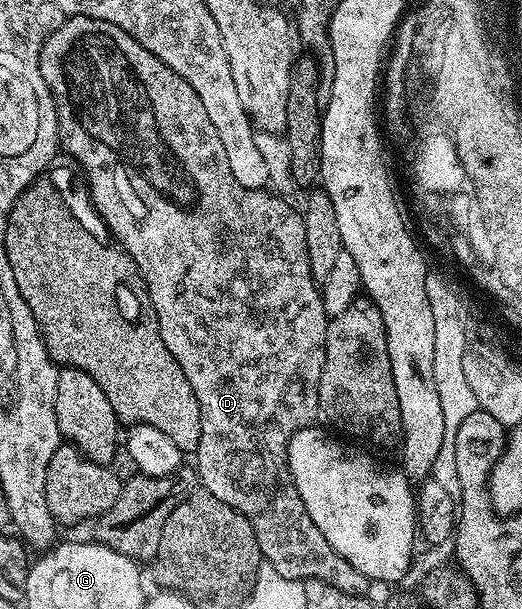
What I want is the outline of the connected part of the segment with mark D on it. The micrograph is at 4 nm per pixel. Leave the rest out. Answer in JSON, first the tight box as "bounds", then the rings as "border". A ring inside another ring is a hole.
{"bounds":[40,16,365,593],"border":[[[65,16],[59,27],[44,40],[40,48],[40,70],[42,79],[46,79],[48,90],[56,104],[58,115],[59,148],[64,149],[80,164],[84,172],[83,180],[96,207],[100,218],[108,226],[108,232],[118,242],[121,249],[126,250],[134,259],[138,271],[144,276],[148,285],[148,294],[158,319],[158,327],[162,335],[162,343],[178,359],[178,367],[190,379],[190,387],[194,387],[194,395],[198,399],[198,407],[202,411],[202,439],[194,454],[196,469],[200,472],[200,481],[205,490],[224,503],[245,513],[256,531],[259,539],[260,552],[263,560],[282,571],[287,577],[329,581],[339,589],[351,593],[363,590],[365,576],[359,572],[343,554],[336,552],[326,535],[318,529],[318,523],[310,517],[306,503],[302,503],[302,495],[298,495],[298,487],[288,470],[288,438],[298,429],[307,429],[320,413],[320,376],[326,363],[326,335],[328,334],[329,315],[324,309],[320,285],[312,277],[310,259],[306,251],[306,227],[301,210],[291,209],[283,196],[269,191],[264,187],[253,187],[238,183],[230,172],[230,163],[226,159],[226,147],[222,147],[222,139],[214,123],[210,123],[210,115],[206,115],[206,107],[202,107],[202,99],[194,91],[194,87],[182,79],[173,69],[168,67],[158,55],[146,51],[142,43],[138,43],[126,31],[114,27],[114,23],[106,23],[93,17]]]}

